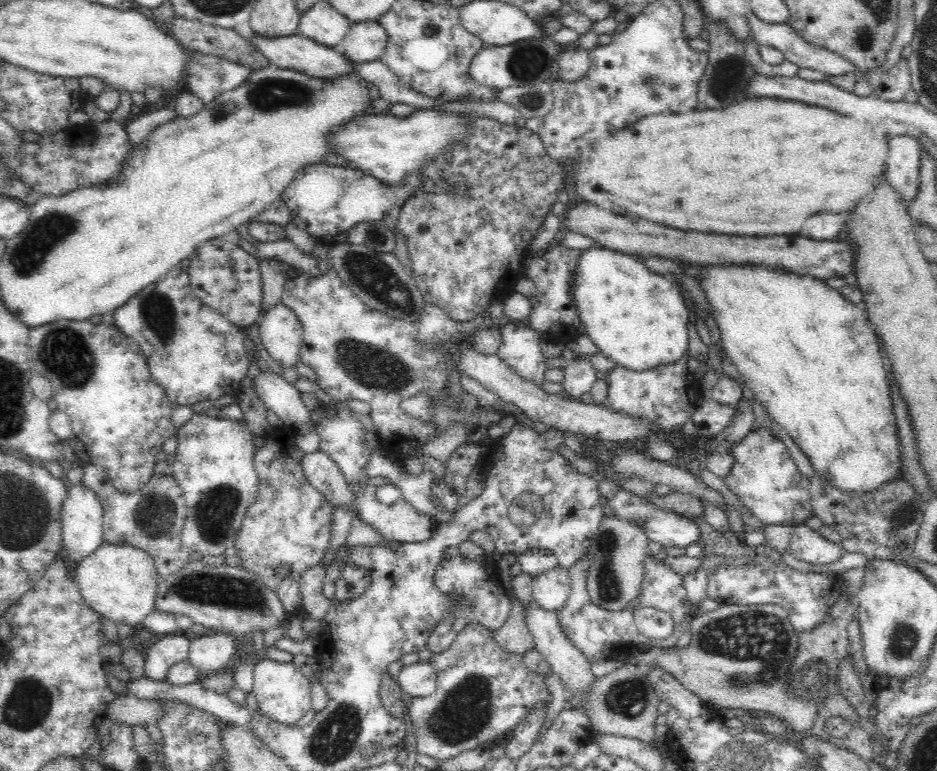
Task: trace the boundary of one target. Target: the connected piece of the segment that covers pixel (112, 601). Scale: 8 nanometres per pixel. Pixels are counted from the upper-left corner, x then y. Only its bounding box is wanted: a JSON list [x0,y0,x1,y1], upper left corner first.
[74,542,160,627]

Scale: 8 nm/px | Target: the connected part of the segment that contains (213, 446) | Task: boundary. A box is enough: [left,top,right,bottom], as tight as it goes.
[169,412,260,557]

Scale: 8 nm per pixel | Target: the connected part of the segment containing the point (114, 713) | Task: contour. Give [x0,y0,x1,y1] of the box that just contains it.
[105,695,164,725]

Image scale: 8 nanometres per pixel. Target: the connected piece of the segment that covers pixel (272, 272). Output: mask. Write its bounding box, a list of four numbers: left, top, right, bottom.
[259,259,287,316]

